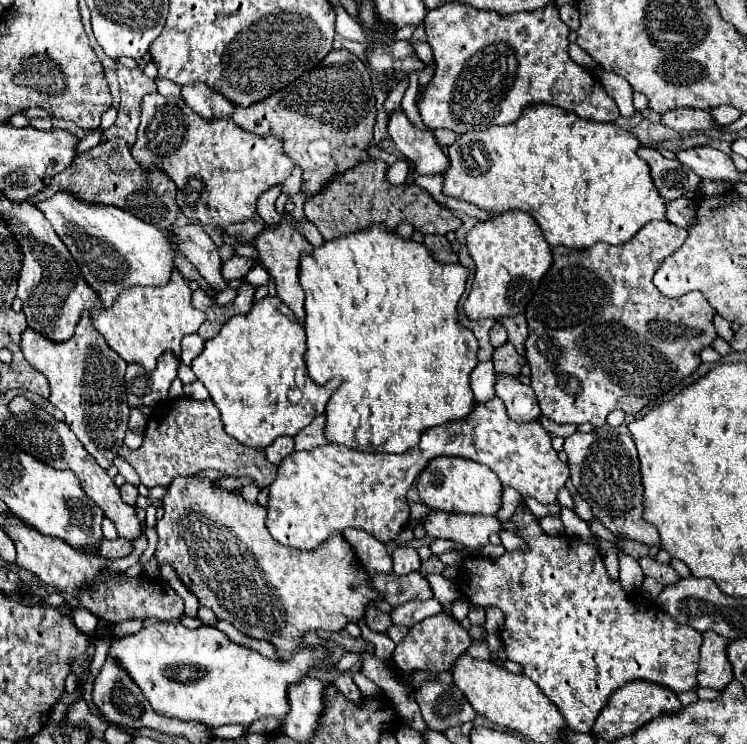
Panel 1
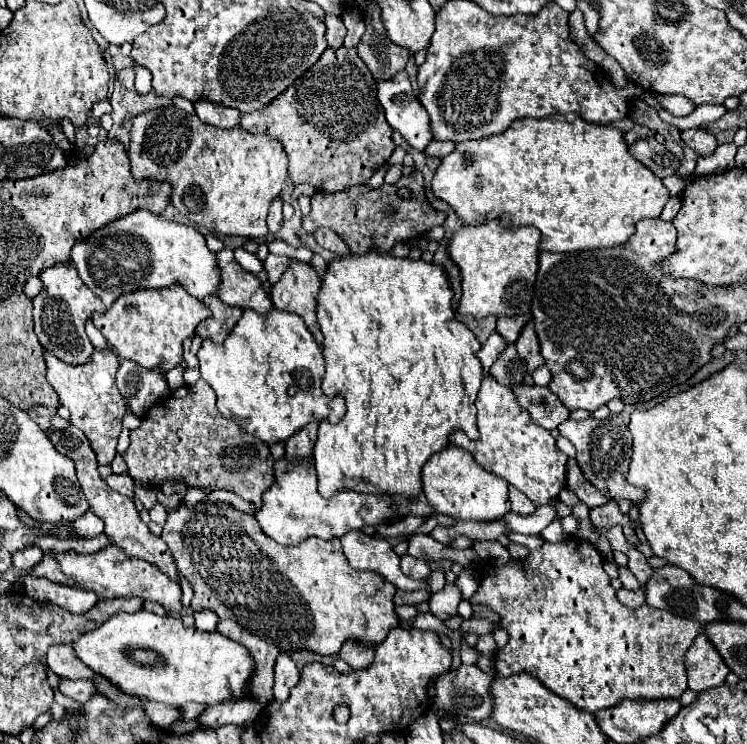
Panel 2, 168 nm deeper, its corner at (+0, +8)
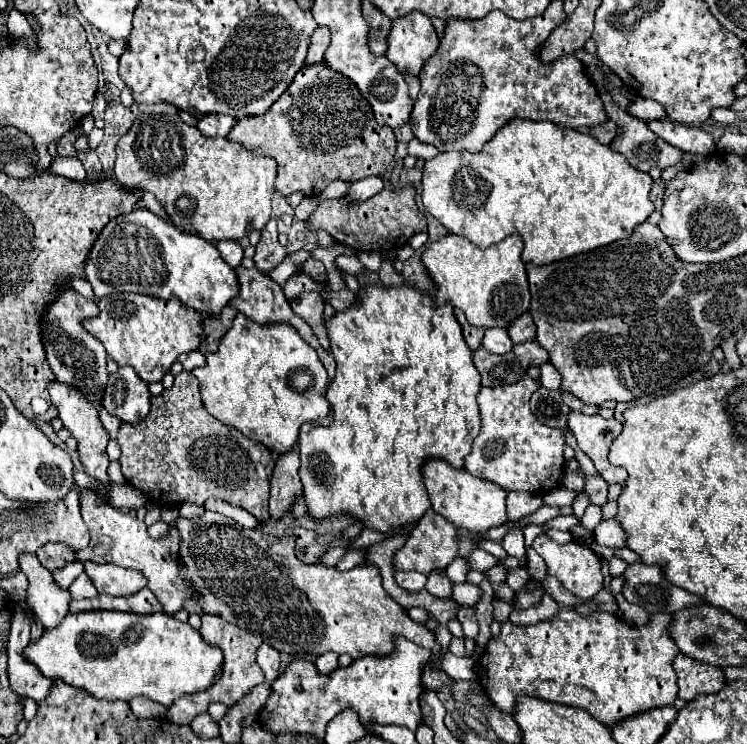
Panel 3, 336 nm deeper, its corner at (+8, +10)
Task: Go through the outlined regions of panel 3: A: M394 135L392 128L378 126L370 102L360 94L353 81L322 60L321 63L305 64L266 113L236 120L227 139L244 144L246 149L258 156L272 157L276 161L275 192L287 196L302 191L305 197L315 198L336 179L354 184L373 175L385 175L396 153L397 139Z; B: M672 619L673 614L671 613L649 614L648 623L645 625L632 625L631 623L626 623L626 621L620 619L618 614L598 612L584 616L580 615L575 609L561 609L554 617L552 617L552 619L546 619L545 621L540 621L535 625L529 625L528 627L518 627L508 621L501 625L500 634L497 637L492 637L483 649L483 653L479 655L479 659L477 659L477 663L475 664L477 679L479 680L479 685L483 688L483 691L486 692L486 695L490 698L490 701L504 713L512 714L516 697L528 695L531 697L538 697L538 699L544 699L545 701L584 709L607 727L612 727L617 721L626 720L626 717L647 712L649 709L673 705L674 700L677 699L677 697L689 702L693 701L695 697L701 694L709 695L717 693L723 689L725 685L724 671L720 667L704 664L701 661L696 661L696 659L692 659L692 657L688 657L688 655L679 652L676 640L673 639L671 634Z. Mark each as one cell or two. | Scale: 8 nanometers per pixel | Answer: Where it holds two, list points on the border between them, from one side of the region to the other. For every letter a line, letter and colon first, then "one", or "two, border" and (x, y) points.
A: one
B: two, border (678, 651), (671, 663), (676, 676), (678, 696)

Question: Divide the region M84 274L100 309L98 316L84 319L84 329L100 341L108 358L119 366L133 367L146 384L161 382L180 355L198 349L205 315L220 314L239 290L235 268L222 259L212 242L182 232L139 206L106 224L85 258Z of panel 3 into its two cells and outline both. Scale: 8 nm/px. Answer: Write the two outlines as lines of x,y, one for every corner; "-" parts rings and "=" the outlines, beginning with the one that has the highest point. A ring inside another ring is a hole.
139,206
106,224
85,258
84,274
96,300
119,292
159,299
178,297
184,305
203,315
220,314
239,290
235,268
222,259
212,242
182,232
=
119,292
97,300
99,315
84,319
83,326
119,366
130,366
146,384
161,382
183,353
198,349
205,315
187,307
178,297
159,299
139,293

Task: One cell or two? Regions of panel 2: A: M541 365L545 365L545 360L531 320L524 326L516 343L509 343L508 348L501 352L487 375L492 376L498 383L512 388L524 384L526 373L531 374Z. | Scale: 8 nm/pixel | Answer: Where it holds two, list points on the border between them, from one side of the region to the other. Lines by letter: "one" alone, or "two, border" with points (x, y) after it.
A: two, border (515, 344), (517, 352), (526, 363), (527, 372)

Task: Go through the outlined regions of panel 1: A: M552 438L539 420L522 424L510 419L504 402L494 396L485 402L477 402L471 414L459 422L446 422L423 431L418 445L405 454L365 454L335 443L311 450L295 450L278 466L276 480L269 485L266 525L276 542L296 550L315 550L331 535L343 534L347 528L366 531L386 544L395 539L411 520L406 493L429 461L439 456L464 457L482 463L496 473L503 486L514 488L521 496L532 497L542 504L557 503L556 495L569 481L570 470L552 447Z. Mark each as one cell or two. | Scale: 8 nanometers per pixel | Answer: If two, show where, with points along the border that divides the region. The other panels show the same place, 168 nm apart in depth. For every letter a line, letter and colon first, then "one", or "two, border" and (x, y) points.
A: one

